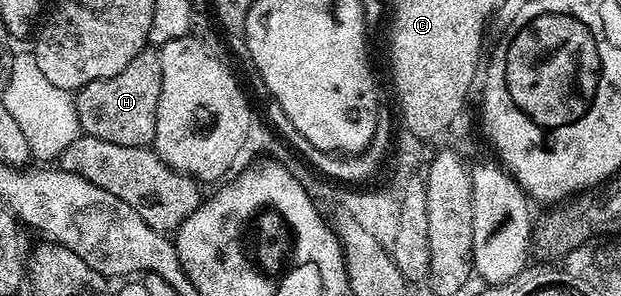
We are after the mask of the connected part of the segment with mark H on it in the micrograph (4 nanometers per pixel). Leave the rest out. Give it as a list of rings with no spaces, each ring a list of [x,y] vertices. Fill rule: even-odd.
[[[146,47],[118,75],[110,79],[98,79],[75,90],[74,100],[78,111],[78,123],[89,137],[106,139],[106,143],[118,143],[122,147],[148,147],[156,134],[156,108],[162,87],[162,63],[155,48]]]

